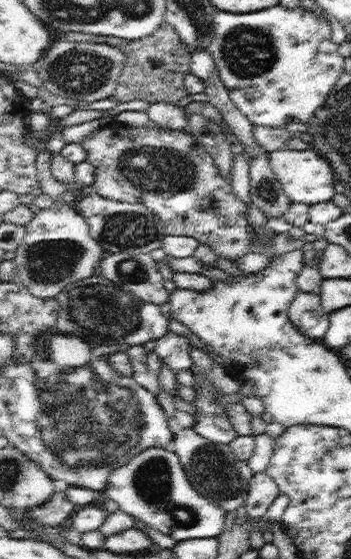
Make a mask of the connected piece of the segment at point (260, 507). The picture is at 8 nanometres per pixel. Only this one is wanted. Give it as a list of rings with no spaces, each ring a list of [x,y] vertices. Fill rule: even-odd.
[[[268,471],[253,476],[250,490],[247,510],[251,516],[263,519],[275,499],[283,494],[280,485]]]

